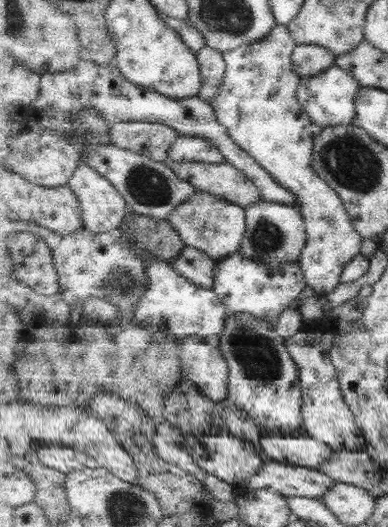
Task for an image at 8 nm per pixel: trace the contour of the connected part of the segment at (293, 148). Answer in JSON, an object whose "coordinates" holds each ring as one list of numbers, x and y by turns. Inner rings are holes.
{"coordinates":[[278,24,263,41,225,52,224,85,210,104,233,141,300,201,299,210,305,220,308,240,299,262,308,286,326,295,340,284,345,266,361,253,363,238,337,190,313,168,315,138,311,129,314,121,299,102,302,77,297,75,292,59,298,44,288,26]]}

